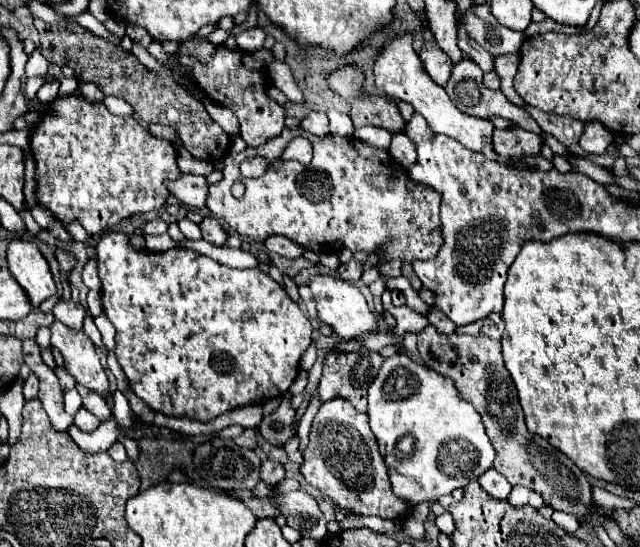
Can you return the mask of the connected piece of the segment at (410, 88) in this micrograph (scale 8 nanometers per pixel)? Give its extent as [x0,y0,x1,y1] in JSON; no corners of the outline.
[373,32,495,160]

